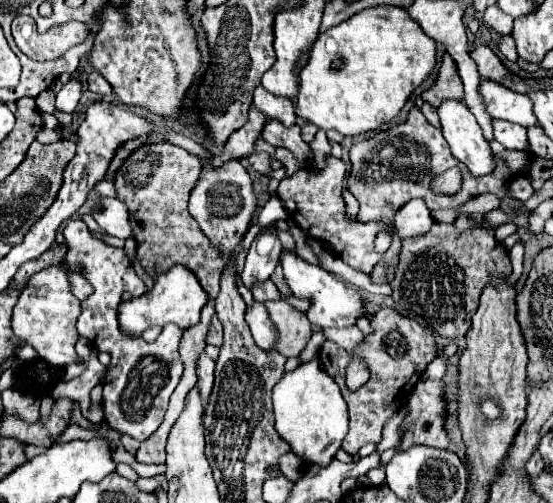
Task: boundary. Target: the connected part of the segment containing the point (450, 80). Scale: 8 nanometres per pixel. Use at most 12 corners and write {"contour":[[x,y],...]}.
{"contour":[[443,56],[435,86],[421,98],[433,108],[463,100],[455,62]]}

